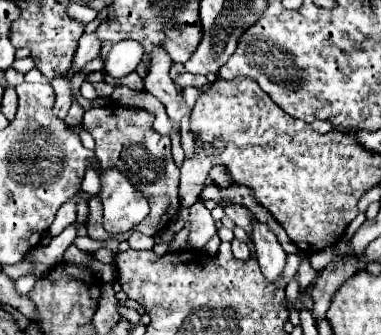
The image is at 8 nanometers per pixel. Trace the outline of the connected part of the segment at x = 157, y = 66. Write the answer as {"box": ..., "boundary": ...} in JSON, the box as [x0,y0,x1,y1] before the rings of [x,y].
{"box":[144,46,188,122],"boundary":[[[158,46],[158,50],[154,50],[154,54],[150,54],[150,70],[144,78],[144,90],[150,92],[152,96],[156,96],[164,104],[164,108],[172,120],[180,122],[180,118],[188,114],[188,106],[182,100],[180,92],[176,90],[176,84],[168,76],[172,64],[174,62],[170,62],[170,56],[166,56],[162,46]]]}

